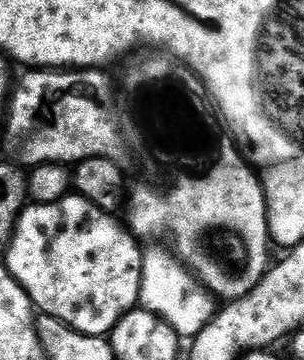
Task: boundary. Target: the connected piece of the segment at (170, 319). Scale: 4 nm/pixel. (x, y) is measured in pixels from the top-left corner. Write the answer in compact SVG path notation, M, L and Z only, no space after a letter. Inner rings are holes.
M148 250L143 256L143 284L139 294L142 310L159 315L180 337L197 337L211 324L217 314L217 306L204 284L178 258L163 251Z

